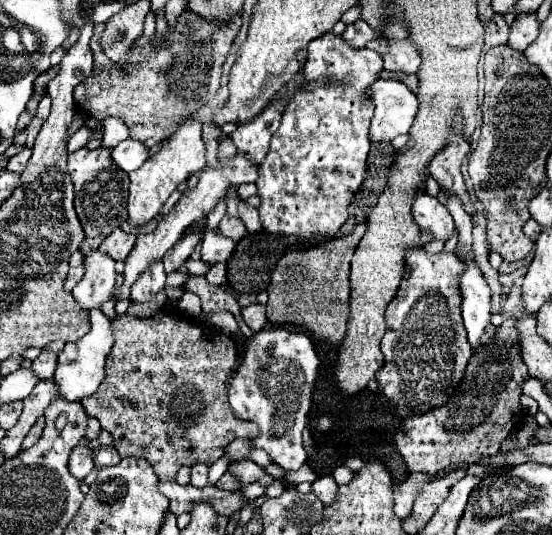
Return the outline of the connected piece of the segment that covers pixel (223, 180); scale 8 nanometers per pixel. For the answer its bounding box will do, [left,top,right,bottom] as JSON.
[117,155,257,299]

